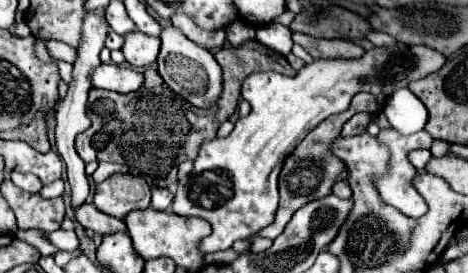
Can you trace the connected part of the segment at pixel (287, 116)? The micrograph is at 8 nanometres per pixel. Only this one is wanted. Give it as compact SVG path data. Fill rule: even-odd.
M382 46L368 50L362 58L356 60L314 60L306 64L298 76L288 78L276 72L256 72L248 76L242 84L242 98L250 102L252 112L246 117L241 117L234 125L234 130L226 138L216 138L204 142L200 148L198 158L194 160L194 170L190 172L186 184L180 184L172 202L172 210L182 216L200 216L212 224L212 234L200 242L200 250L204 254L228 250L236 240L250 238L258 234L264 226L274 222L279 204L278 177L284 160L294 152L294 148L304 140L308 132L312 132L322 120L332 114L344 112L350 106L350 100L358 92L396 92L398 88L408 86L414 80L420 80L444 66L446 58L436 52L428 50L426 46Z

